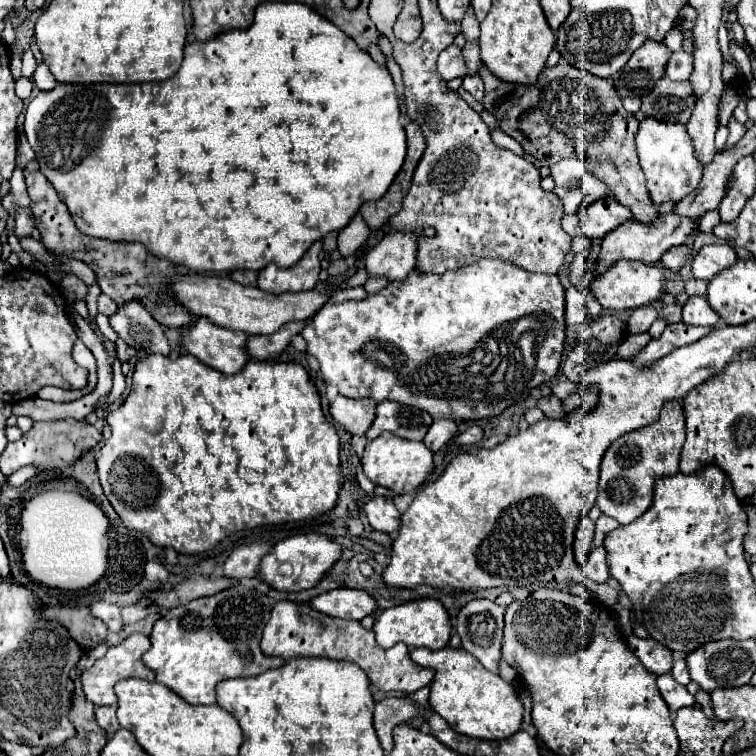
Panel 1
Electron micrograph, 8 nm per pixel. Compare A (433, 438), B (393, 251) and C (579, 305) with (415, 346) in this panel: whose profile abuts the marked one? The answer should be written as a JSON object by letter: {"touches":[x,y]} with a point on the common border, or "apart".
{"A":{"touches":[446,417]},"B":{"touches":[404,279]},"C":{"touches":[564,309]}}

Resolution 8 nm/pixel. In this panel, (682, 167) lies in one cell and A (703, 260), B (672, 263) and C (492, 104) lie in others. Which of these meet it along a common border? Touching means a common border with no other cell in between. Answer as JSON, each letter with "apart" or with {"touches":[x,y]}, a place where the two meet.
{"A":"apart","B":"apart","C":{"touches":[641,167]}}

